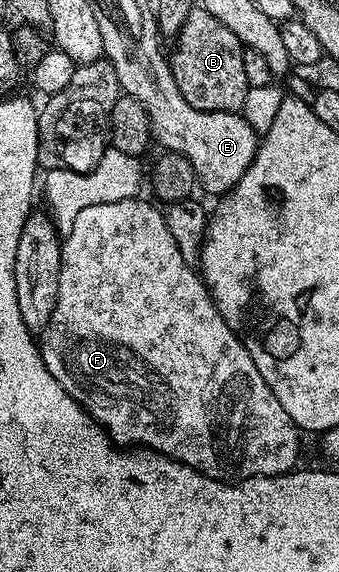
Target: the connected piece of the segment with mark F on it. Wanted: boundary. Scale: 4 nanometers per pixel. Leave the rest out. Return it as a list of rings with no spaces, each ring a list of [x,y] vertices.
[[[139,197],[123,198],[117,202],[94,204],[90,208],[82,208],[78,216],[67,227],[68,238],[63,239],[60,248],[60,260],[64,264],[64,275],[58,280],[58,300],[54,304],[54,312],[50,316],[50,324],[42,332],[40,355],[44,357],[46,368],[62,384],[69,396],[87,412],[95,422],[100,423],[108,431],[108,437],[121,448],[147,448],[164,454],[189,466],[208,478],[218,478],[222,482],[239,482],[241,478],[272,478],[275,474],[287,474],[297,465],[296,457],[300,454],[301,431],[286,416],[286,408],[278,404],[278,396],[270,392],[270,384],[262,380],[262,372],[250,360],[250,352],[246,352],[241,335],[235,334],[222,320],[218,308],[208,294],[204,279],[188,263],[182,260],[182,252],[178,252],[178,244],[174,244],[174,236],[170,236],[170,228],[166,228],[166,220],[159,209],[155,210],[148,202],[140,202]]]

